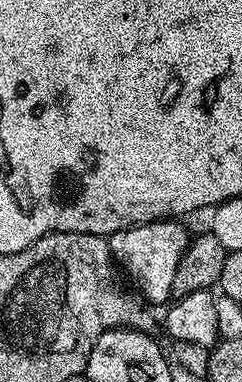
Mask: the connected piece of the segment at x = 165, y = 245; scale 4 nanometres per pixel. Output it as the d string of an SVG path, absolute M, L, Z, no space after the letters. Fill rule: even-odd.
M181 221L144 223L138 227L128 227L108 236L110 255L120 264L123 271L123 266L125 266L126 273L137 282L138 288L136 287L136 290L150 304L161 302L164 304L174 294L175 269L183 257L185 248L189 246L191 238L190 232L185 232L183 224L184 222Z

